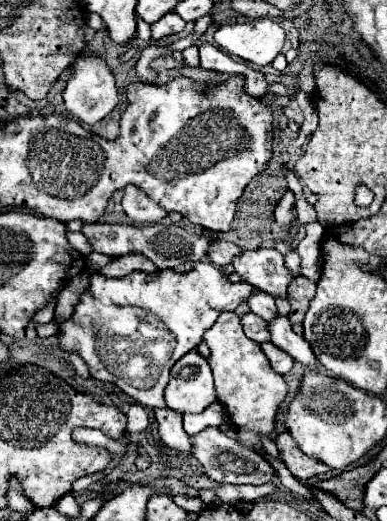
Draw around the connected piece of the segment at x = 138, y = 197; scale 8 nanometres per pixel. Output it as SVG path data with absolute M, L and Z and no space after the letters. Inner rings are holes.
M126 185L124 191L126 193L124 193L121 205L126 215L134 223L160 223L168 215L150 197L146 197L138 187Z

